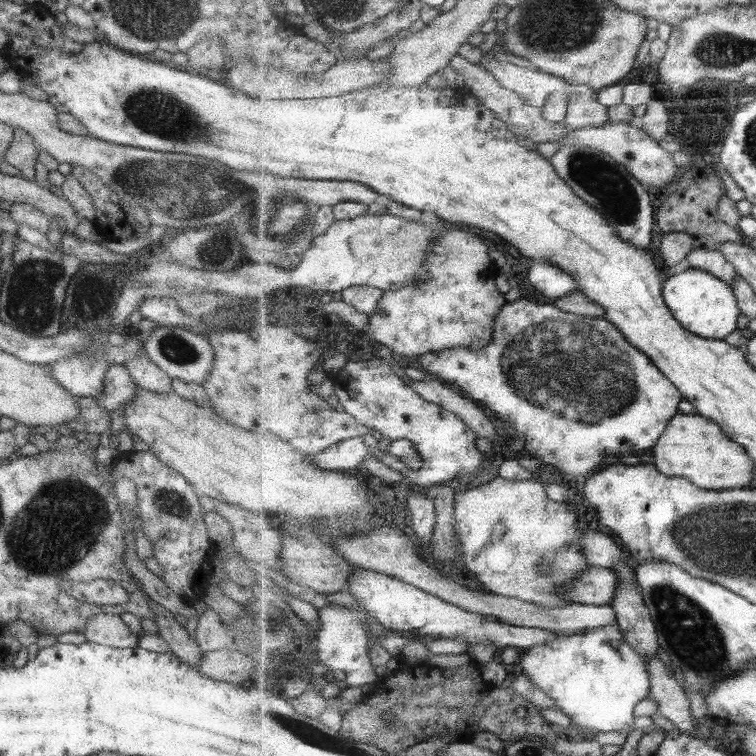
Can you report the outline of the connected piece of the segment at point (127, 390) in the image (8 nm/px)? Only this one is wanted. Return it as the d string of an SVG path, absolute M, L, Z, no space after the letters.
M112 366L106 371L105 388L100 396L96 396L98 405L106 411L114 410L127 404L136 396L139 386L124 366Z

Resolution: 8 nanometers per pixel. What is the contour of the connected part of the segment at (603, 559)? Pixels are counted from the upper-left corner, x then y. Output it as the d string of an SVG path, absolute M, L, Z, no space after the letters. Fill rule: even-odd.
M584 528L583 548L592 567L616 569L626 558L624 548L608 534Z

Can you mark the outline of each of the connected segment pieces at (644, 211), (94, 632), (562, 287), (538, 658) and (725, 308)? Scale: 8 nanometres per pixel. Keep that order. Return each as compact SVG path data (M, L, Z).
M566 144L550 158L558 174L576 190L576 194L598 210L620 232L620 236L638 246L640 250L648 250L654 240L656 228L656 208L652 206L652 193L616 158L594 150L592 146L572 146Z
M96 614L90 617L83 633L90 642L114 648L138 647L142 634L132 632L130 627L114 614Z
M534 260L529 271L529 280L537 290L552 299L580 291L580 281L574 279L570 271L548 261Z
M620 625L590 628L572 636L559 635L554 642L526 649L519 663L524 675L553 698L556 708L572 717L574 724L580 725L587 734L628 730L630 735L636 730L636 706L652 696L653 685L649 664L630 644Z
M690 267L666 281L666 302L672 312L690 332L712 340L726 340L738 328L738 318L742 316L740 300L735 288L705 269Z

